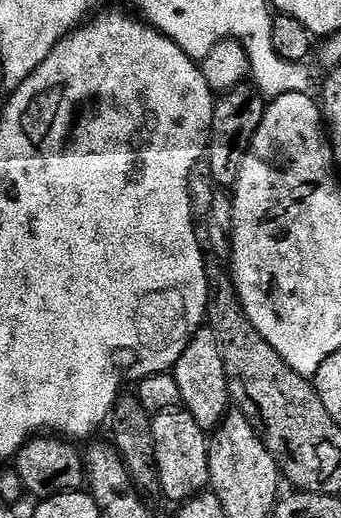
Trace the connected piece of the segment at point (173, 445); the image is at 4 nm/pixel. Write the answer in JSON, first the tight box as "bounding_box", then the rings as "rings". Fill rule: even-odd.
{"bounding_box":[152,409,209,501],"rings":[[[183,409],[162,411],[152,415],[152,436],[163,498],[187,501],[201,494],[209,486],[209,436],[200,428],[198,421]]]}

